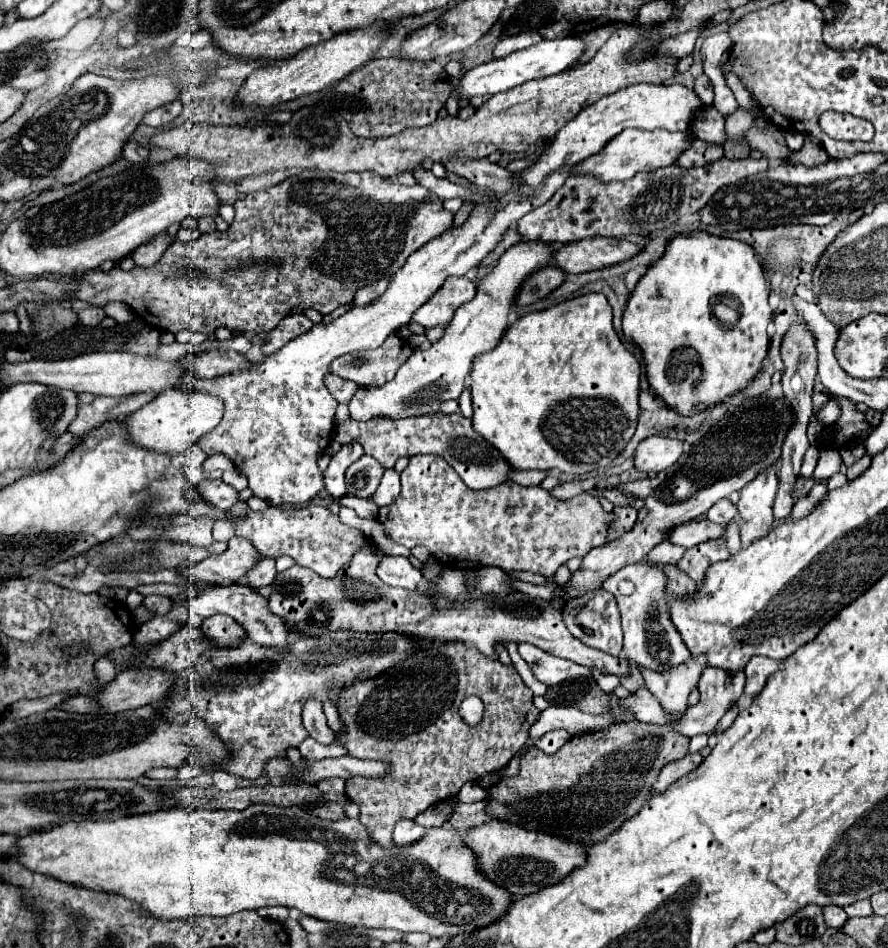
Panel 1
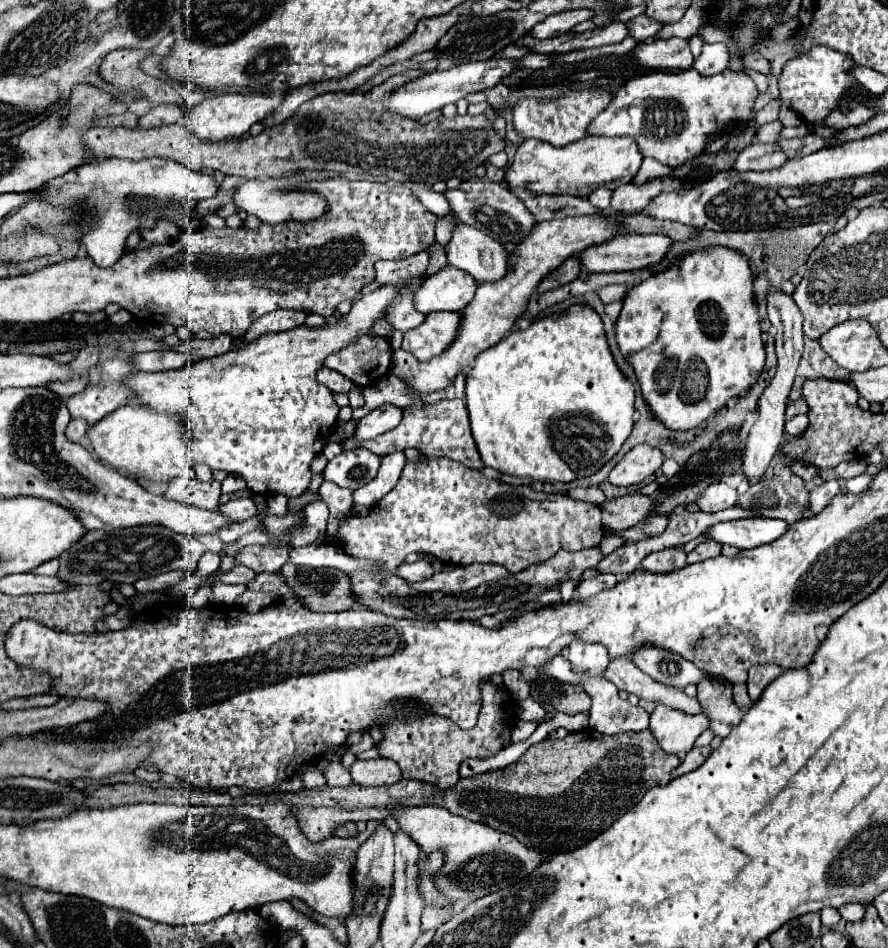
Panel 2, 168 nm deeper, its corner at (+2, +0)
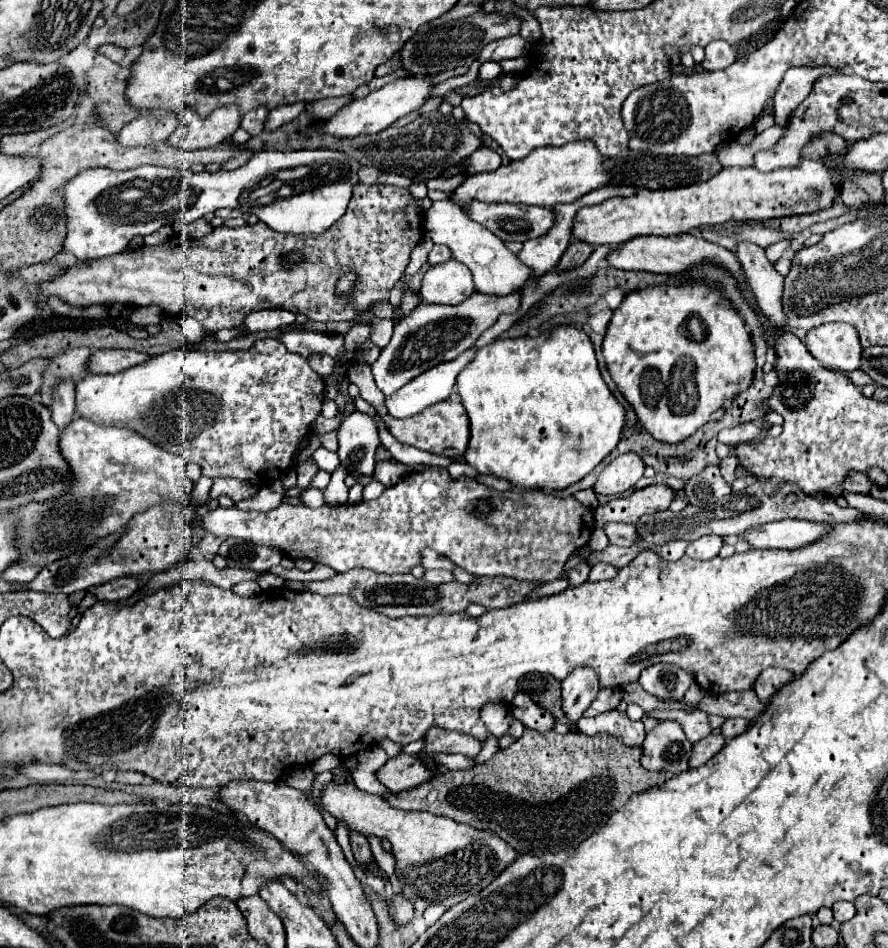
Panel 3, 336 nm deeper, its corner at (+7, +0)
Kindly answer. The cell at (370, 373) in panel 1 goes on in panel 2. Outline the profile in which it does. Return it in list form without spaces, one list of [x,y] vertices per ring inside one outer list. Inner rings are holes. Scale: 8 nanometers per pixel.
[[[363,335],[357,339],[357,343],[349,343],[349,347],[327,355],[323,365],[345,375],[355,385],[365,387],[387,375],[391,367],[391,355],[393,353],[387,339]]]

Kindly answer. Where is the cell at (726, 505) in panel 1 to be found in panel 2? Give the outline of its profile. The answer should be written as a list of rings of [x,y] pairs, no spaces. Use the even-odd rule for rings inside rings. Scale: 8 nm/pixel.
[[[715,481],[709,487],[705,487],[705,491],[701,491],[701,495],[697,497],[697,505],[705,513],[715,513],[733,507],[735,499],[737,499],[735,489],[731,489],[725,481]]]

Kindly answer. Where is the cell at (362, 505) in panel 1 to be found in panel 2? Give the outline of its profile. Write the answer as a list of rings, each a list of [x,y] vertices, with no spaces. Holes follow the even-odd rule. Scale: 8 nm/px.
[[[323,481],[319,487],[319,495],[327,503],[331,515],[329,515],[329,525],[327,525],[327,537],[331,537],[337,531],[337,525],[343,521],[343,517],[349,517],[349,505],[353,505],[353,497],[349,489],[343,489],[335,483]]]

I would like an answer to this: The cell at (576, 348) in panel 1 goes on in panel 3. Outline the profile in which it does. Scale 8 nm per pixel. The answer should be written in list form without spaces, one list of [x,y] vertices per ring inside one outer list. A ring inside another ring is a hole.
[[[572,325],[554,327],[554,331],[550,335],[543,335],[542,333],[538,337],[496,339],[494,343],[490,343],[490,345],[482,347],[480,351],[476,351],[476,357],[460,371],[456,387],[458,387],[458,393],[462,397],[462,405],[464,405],[466,413],[468,413],[468,419],[470,419],[470,443],[468,443],[464,459],[472,467],[476,467],[480,473],[492,473],[492,475],[502,477],[502,479],[510,481],[512,485],[520,485],[520,487],[566,489],[568,485],[580,481],[618,445],[620,435],[622,435],[622,427],[624,427],[624,421],[626,421],[624,407],[616,401],[616,397],[612,395],[612,391],[608,389],[606,381],[600,375],[598,359],[596,359],[596,353],[594,353],[590,337],[582,329],[576,329]]]

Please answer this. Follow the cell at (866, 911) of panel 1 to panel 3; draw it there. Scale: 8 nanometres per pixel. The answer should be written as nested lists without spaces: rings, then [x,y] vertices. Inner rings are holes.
[[[838,901],[838,903],[834,903],[832,911],[834,911],[834,919],[836,919],[838,923],[844,923],[844,921],[848,921],[848,919],[852,919],[852,917],[856,915],[854,903],[848,903],[848,901]]]

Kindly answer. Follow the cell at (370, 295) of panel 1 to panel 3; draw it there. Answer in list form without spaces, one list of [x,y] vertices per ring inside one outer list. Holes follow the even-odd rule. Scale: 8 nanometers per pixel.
[[[436,245],[436,247],[430,251],[430,255],[428,255],[428,265],[444,263],[444,261],[448,261],[450,257],[452,257],[452,255],[450,255],[448,247],[444,247],[444,245]]]

